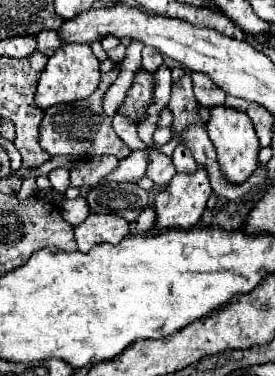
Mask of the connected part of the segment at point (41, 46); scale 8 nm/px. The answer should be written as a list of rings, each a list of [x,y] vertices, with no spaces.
[[[58,30],[40,32],[36,38],[38,38],[36,50],[40,50],[40,52],[46,54],[46,56],[50,56],[52,52],[56,52],[56,50],[62,46],[62,40],[58,40]]]

